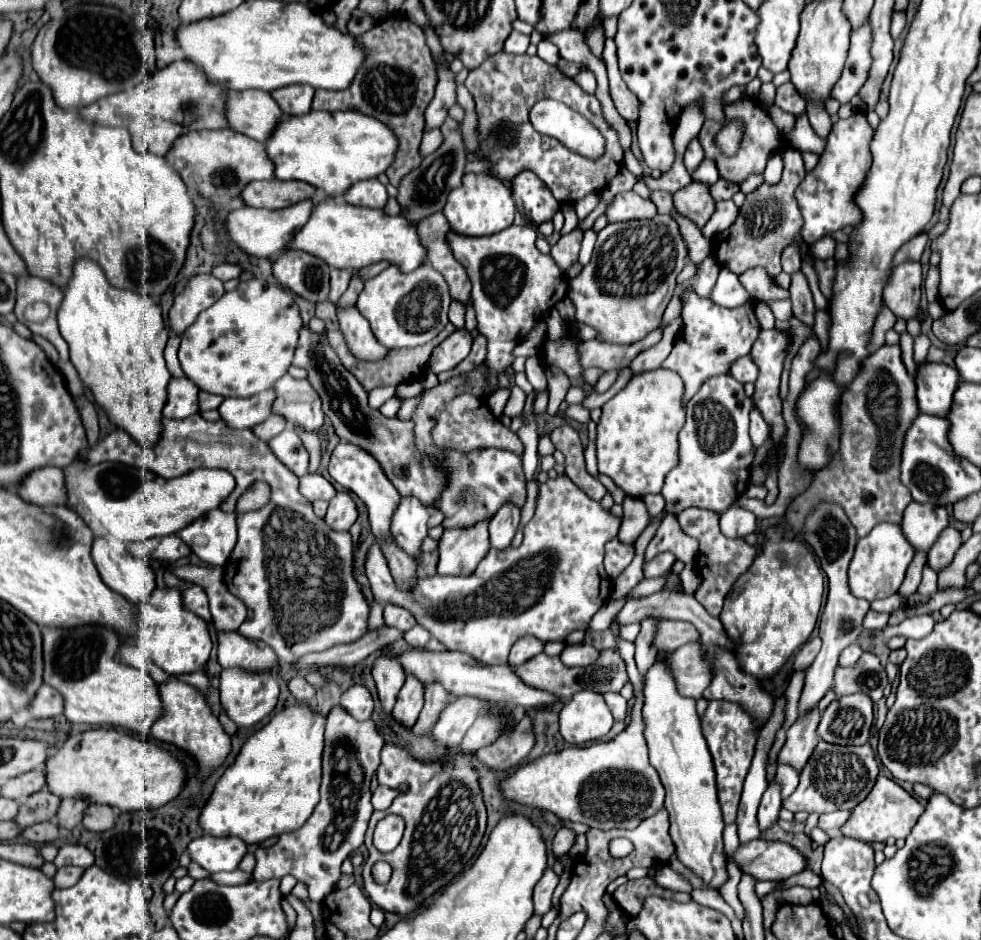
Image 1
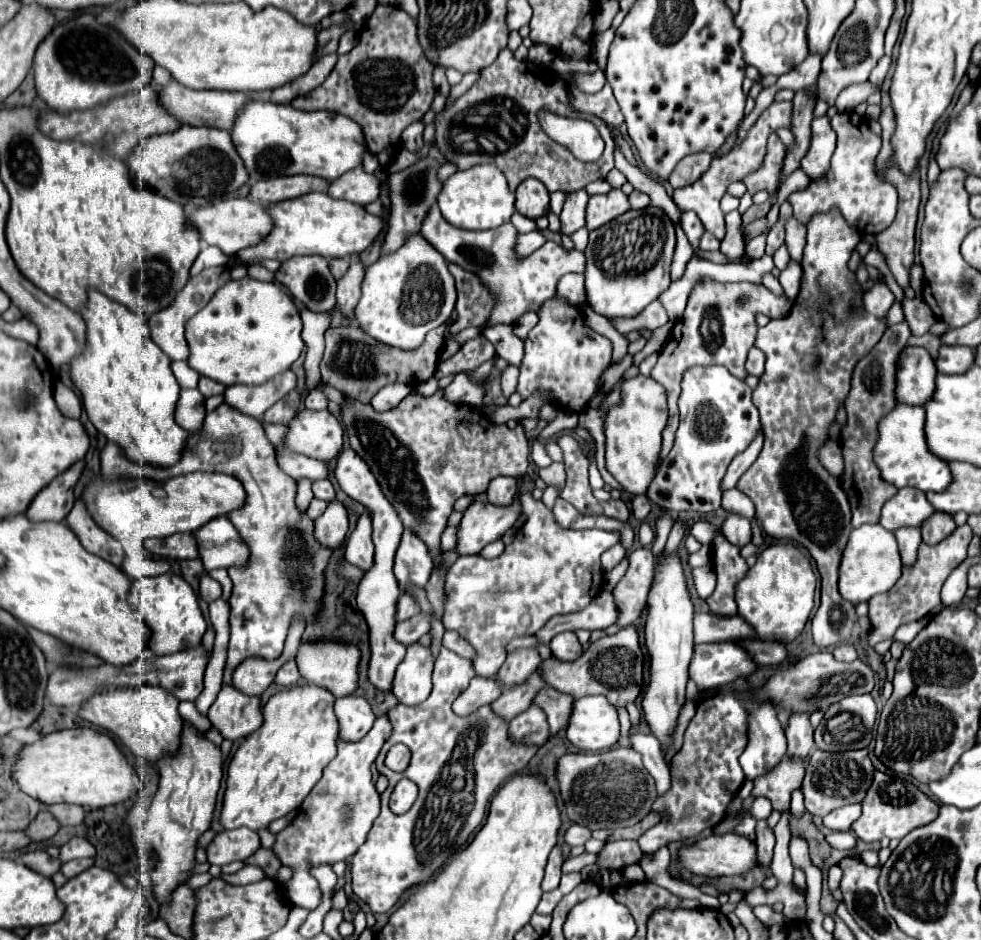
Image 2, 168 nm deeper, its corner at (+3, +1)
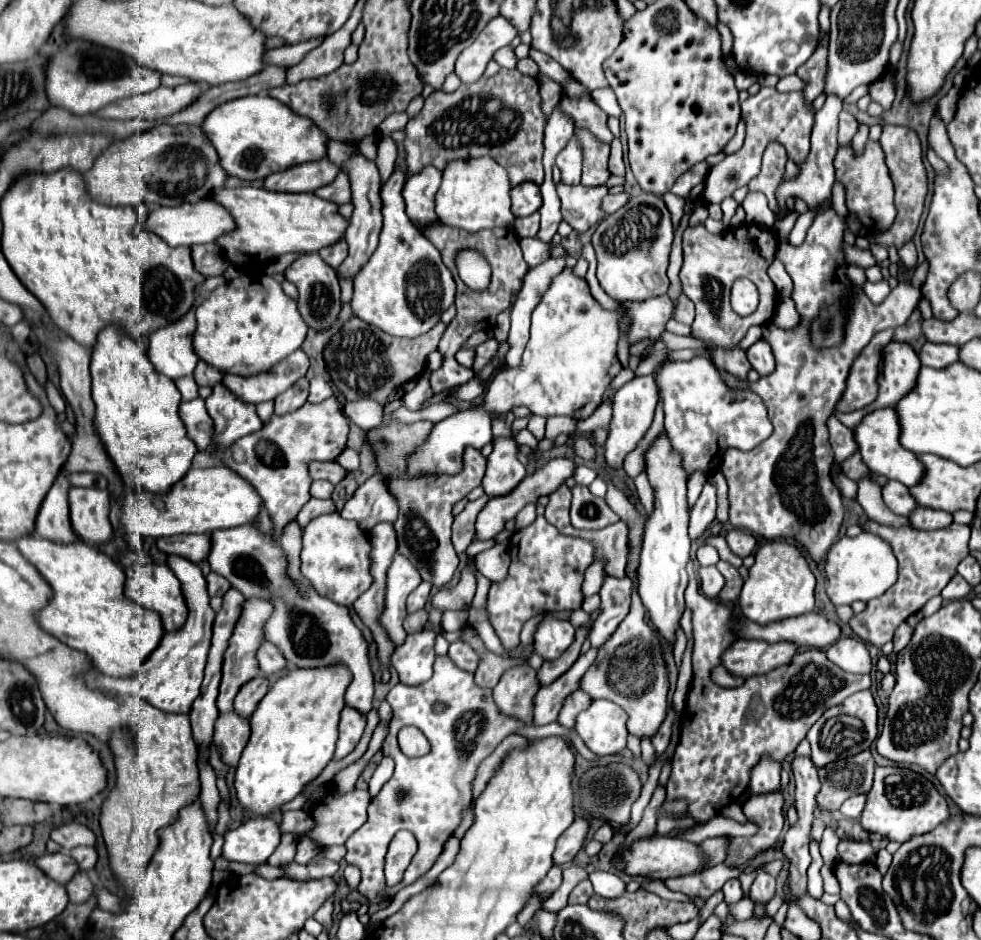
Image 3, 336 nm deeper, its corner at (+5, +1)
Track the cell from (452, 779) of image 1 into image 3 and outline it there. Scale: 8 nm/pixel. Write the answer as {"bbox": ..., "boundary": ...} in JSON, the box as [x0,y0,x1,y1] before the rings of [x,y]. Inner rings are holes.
{"bbox":[347,657,523,901],"boundary":[[[437,657],[433,665],[433,677],[423,685],[403,685],[397,683],[389,695],[389,705],[393,707],[393,719],[389,725],[389,735],[383,743],[383,755],[393,757],[395,773],[383,785],[379,795],[369,805],[369,819],[363,827],[347,839],[347,863],[357,865],[361,869],[359,893],[369,901],[381,901],[381,893],[387,891],[395,895],[399,889],[415,883],[423,877],[437,857],[443,851],[445,841],[455,833],[461,823],[461,811],[471,805],[471,781],[479,763],[493,753],[493,749],[511,735],[517,727],[523,727],[521,721],[513,717],[505,717],[499,713],[491,689],[483,689],[475,685],[473,675],[455,667],[449,657]],[[433,703],[447,703],[443,713],[433,711]],[[405,725],[415,725],[423,731],[423,735],[431,743],[431,751],[423,757],[411,759],[405,757],[397,745],[397,733]],[[403,793],[403,797],[399,797]],[[401,829],[411,831],[419,841],[419,851],[415,853],[411,865],[407,867],[399,885],[387,889],[383,865],[389,841]]]}

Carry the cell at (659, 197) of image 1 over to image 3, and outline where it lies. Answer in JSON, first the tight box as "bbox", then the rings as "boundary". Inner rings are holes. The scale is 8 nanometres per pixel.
{"bbox":[603,193,629,215],"boundary":[[[619,193],[619,195],[607,195],[607,197],[603,197],[603,213],[605,213],[605,215],[615,213],[617,209],[621,209],[621,207],[627,203],[627,199],[629,199],[627,193]]]}

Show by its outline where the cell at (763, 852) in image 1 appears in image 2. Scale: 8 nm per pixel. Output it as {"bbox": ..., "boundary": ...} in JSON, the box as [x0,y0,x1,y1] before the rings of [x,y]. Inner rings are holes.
{"bbox":[679,833,757,877],"boundary":[[[725,833],[725,835],[711,835],[695,845],[683,847],[679,851],[679,861],[685,869],[689,869],[695,875],[705,877],[735,877],[735,875],[747,875],[757,867],[757,845],[741,835]]]}

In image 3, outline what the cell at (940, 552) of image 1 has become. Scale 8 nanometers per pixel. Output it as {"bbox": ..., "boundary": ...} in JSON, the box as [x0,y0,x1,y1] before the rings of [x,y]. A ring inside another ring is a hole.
{"bbox":[909,507,953,531],"boundary":[[[915,507],[915,513],[909,515],[909,523],[915,529],[935,531],[935,529],[943,529],[943,527],[951,525],[953,517],[947,511],[937,511],[937,509],[927,509],[927,507]]]}

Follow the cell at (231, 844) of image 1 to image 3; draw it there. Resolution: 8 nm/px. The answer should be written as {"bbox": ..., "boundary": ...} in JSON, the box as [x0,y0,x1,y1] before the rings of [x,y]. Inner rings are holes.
{"bbox":[223,817,281,865],"boundary":[[[253,817],[225,833],[223,857],[227,861],[261,865],[277,849],[279,839],[281,831],[277,821],[271,817]]]}

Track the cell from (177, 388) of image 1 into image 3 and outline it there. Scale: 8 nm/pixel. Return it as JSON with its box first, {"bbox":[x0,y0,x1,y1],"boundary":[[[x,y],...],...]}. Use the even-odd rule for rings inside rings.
{"bbox":[179,395,349,539],"boundary":[[[335,395],[321,403],[305,403],[297,411],[287,415],[273,415],[271,421],[267,421],[259,431],[249,433],[227,449],[217,449],[213,445],[213,421],[201,397],[181,403],[179,413],[189,437],[201,453],[217,457],[221,463],[225,463],[225,467],[245,477],[259,491],[277,539],[283,535],[285,525],[289,525],[297,517],[299,509],[311,499],[309,463],[337,459],[339,453],[343,453],[349,435],[349,419],[343,413],[343,403]]]}

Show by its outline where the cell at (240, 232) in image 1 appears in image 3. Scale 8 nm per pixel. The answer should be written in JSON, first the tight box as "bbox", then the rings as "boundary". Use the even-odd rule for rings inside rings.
{"bbox":[139,199,235,247],"boundary":[[[203,199],[197,203],[183,203],[179,207],[155,207],[147,219],[139,225],[139,229],[147,229],[157,233],[167,245],[171,247],[179,247],[179,245],[197,245],[197,243],[213,243],[219,235],[229,233],[231,229],[235,229],[235,223],[231,221],[231,215],[217,205],[211,199]]]}

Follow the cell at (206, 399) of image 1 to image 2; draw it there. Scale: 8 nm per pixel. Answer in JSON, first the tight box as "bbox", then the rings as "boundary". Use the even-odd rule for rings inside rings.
{"bbox":[199,377,225,399],"boundary":[[[201,377],[199,379],[199,391],[207,399],[207,397],[213,397],[213,395],[223,395],[225,393],[225,385],[219,385],[217,381],[209,381],[207,377]]]}

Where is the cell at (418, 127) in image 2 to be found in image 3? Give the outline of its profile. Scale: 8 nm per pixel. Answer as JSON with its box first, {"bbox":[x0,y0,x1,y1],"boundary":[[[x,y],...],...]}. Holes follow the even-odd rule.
{"bbox":[351,169,455,337],"boundary":[[[397,169],[383,185],[381,185],[381,199],[383,199],[383,229],[379,235],[379,245],[367,265],[355,275],[353,279],[353,299],[351,307],[353,313],[379,327],[381,331],[395,335],[395,337],[419,337],[427,333],[439,319],[441,313],[453,303],[455,299],[455,281],[451,277],[451,271],[443,265],[439,249],[421,235],[421,231],[411,223],[411,219],[405,213],[405,201],[403,201],[403,183],[405,183],[405,171]]]}

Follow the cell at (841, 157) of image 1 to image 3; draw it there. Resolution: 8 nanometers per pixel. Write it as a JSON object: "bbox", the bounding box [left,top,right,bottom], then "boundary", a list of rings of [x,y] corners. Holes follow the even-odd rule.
{"bbox":[835,141,895,231],"boundary":[[[869,141],[863,155],[855,157],[851,147],[843,147],[837,151],[835,157],[835,171],[837,171],[837,179],[845,185],[847,189],[847,209],[851,213],[855,213],[859,217],[859,221],[871,231],[883,231],[889,229],[895,221],[895,203],[893,203],[893,181],[889,177],[889,169],[885,165],[885,157],[883,157],[883,149],[879,143]]]}

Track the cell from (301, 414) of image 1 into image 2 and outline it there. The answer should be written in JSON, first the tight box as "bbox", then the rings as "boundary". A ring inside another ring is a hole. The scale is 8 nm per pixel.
{"bbox":[307,389,327,411],"boundary":[[[313,389],[313,391],[307,395],[307,409],[309,409],[309,411],[327,409],[327,397],[323,395],[323,391]]]}

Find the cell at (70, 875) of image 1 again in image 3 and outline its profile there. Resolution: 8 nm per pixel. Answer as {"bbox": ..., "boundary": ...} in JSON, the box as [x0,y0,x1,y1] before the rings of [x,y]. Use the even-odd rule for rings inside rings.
{"bbox":[71,847,97,871],"boundary":[[[75,847],[75,849],[71,849],[71,857],[79,863],[79,869],[83,869],[83,871],[93,869],[97,863],[95,847]]]}

